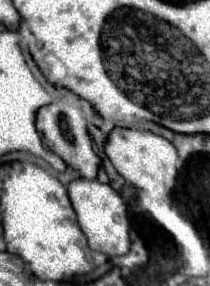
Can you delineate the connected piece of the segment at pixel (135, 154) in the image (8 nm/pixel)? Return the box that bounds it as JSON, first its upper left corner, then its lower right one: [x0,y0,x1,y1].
[104,128,178,190]

